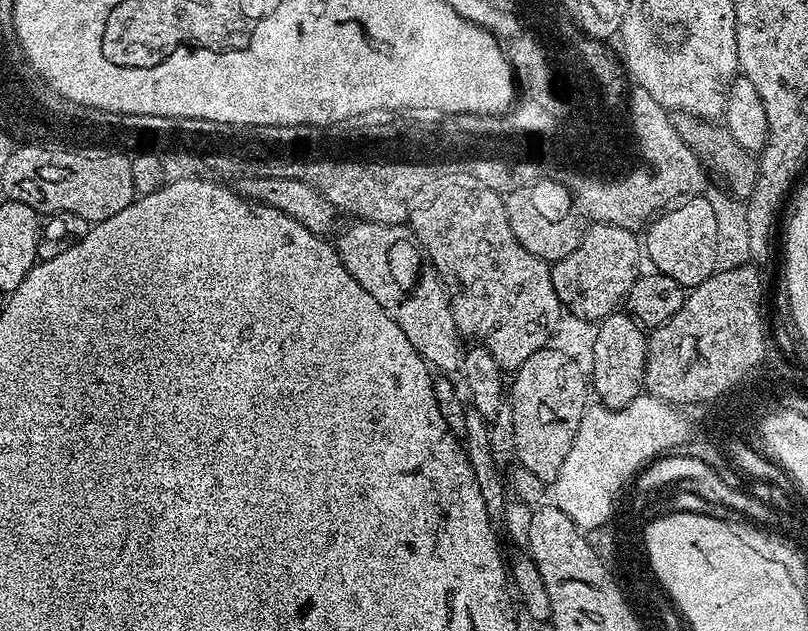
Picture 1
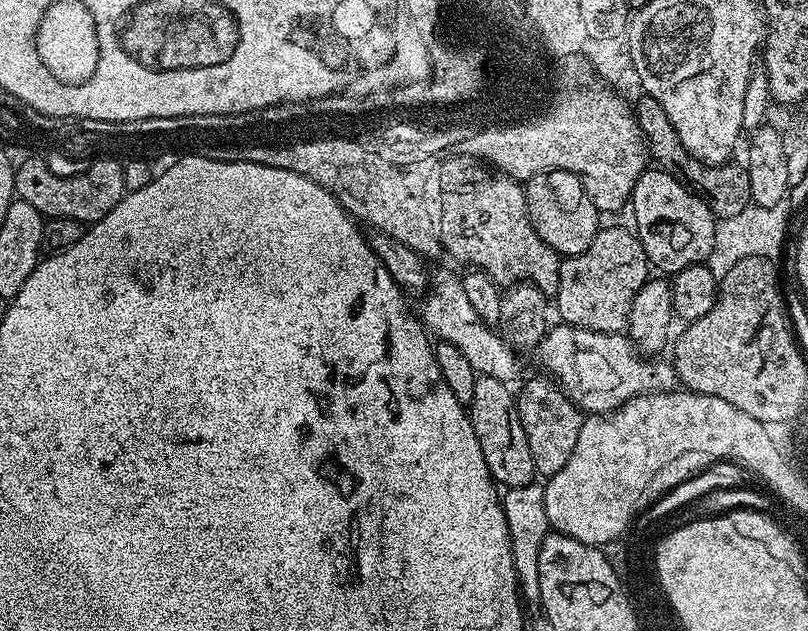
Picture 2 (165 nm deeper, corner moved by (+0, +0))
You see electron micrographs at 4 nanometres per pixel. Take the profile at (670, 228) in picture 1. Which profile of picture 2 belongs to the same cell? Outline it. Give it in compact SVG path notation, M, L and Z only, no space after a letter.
M655 166L645 170L632 185L631 208L632 216L636 219L636 225L634 225L636 237L642 242L642 250L646 250L649 265L655 271L656 268L660 271L657 273L675 274L686 266L694 266L707 261L714 246L717 219L712 215L707 204L691 188L681 184L670 173L662 172Z

